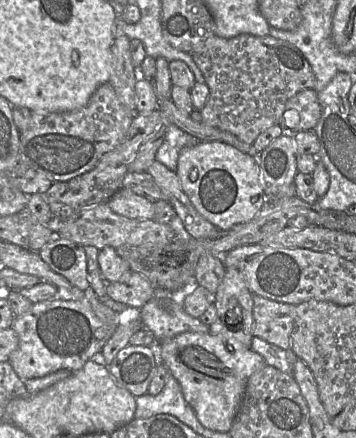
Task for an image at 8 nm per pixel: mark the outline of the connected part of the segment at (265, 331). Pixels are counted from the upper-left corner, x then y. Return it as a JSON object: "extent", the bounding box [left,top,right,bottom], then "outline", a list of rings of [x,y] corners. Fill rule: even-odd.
{"extent":[253,295,296,350],"outline":[[[253,295],[253,335],[284,350],[291,349],[296,305]]]}

